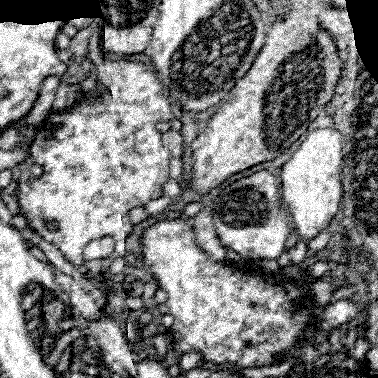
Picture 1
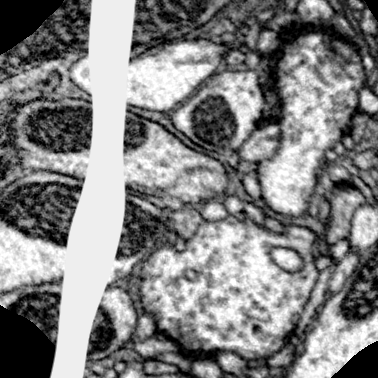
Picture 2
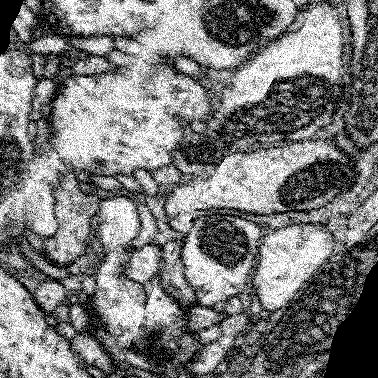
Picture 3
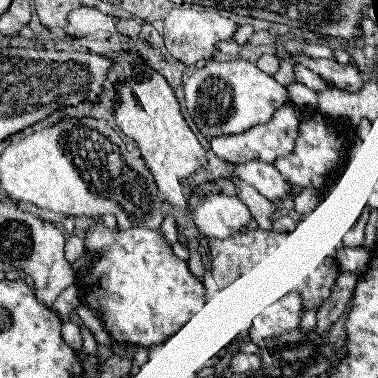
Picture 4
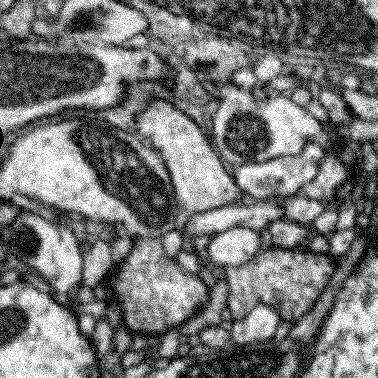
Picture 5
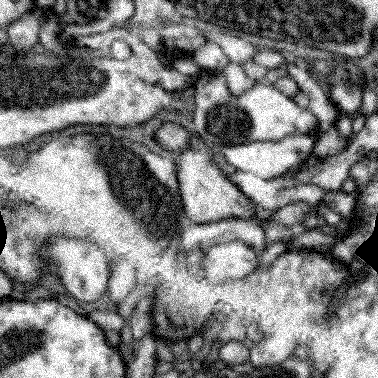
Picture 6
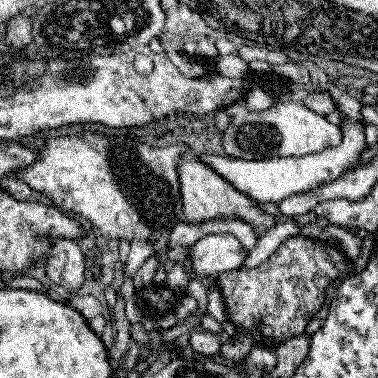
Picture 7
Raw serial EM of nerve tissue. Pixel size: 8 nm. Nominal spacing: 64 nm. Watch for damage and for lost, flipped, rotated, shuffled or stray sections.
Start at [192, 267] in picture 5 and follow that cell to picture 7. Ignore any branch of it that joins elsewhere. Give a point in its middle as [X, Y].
[178, 279]

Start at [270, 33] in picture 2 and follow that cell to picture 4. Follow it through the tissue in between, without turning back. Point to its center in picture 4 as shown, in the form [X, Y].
[307, 77]

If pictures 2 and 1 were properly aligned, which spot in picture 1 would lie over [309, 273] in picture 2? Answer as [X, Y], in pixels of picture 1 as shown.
[80, 256]

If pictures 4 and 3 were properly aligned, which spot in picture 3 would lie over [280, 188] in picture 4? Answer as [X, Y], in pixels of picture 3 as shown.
[115, 279]

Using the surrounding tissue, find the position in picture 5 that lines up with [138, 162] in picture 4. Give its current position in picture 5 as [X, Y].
[150, 162]

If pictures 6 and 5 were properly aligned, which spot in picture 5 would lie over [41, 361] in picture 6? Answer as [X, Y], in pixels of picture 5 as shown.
[17, 346]

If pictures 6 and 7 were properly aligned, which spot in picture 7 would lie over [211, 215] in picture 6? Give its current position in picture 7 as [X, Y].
[206, 207]

